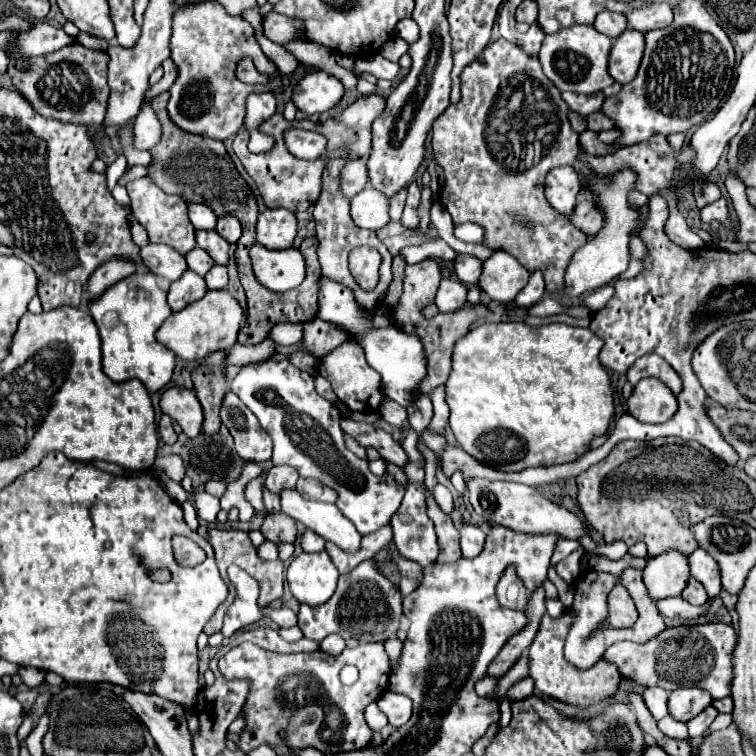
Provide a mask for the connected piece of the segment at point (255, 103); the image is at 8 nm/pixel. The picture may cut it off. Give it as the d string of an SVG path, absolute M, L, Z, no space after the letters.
M252 94L248 98L248 116L246 116L246 128L256 130L262 122L266 122L276 112L276 98L274 94Z

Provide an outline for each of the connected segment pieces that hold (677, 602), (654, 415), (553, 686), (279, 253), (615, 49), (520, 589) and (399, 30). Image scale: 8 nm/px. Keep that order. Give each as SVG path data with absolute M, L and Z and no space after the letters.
M676 596L676 598L664 598L660 602L656 602L658 610L662 616L666 618L700 618L704 612L710 610L712 606L712 598L708 598L706 604L702 606L694 606L690 602L686 602L682 596Z
M648 378L634 386L632 396L628 398L628 410L640 422L662 424L678 412L678 402L660 380Z
M566 610L566 614L558 620L552 620L548 614L544 616L540 630L534 638L534 642L530 644L530 678L536 684L536 690L544 696L550 696L554 700L560 700L564 704L570 706L578 706L578 708L590 708L598 702L602 702L604 698L610 698L616 694L618 684L620 684L620 674L616 672L616 666L606 664L604 660L600 660L598 664L594 664L588 670L578 670L572 668L572 664L566 662L564 654L562 654L562 646L564 646L564 636L568 634L568 628L572 624L572 614Z
M262 244L250 248L252 268L258 282L274 292L286 292L302 284L306 276L304 256L296 248L268 250Z
M628 28L620 38L612 42L608 72L618 84L628 84L640 66L644 52L644 34Z
M512 564L504 570L504 574L498 582L498 588L496 588L496 596L498 596L498 602L506 608L520 610L520 612L526 610L528 590L526 590L524 582L520 580L520 576L516 574L516 568Z
M404 18L400 20L400 24L396 26L396 34L406 40L408 44L414 44L418 40L418 28L416 28L416 22L412 18Z

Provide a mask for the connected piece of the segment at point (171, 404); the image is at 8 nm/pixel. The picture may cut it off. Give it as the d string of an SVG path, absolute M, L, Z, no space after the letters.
M184 386L168 388L160 398L160 410L176 420L188 438L196 438L202 430L202 406L194 394Z

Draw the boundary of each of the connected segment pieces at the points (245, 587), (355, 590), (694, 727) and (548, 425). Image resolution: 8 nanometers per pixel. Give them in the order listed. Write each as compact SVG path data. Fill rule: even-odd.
M234 564L228 568L228 578L234 582L238 596L226 612L224 628L222 628L224 638L230 638L234 632L254 624L262 618L262 610L258 606L258 594L260 594L258 582Z
M360 562L350 574L340 576L334 596L322 606L300 606L298 626L306 638L324 640L328 634L340 634L348 646L360 642L384 642L396 636L402 618L402 596L398 588L386 580L374 566L374 562Z
M708 706L706 710L702 710L696 718L692 718L690 722L688 722L688 732L690 732L690 738L696 738L696 736L702 736L706 730L708 730L708 726L712 724L712 720L716 718L716 710L712 708L712 706Z
M500 322L500 324L482 324L474 330L470 330L466 336L456 340L454 352L452 352L452 372L448 380L444 382L446 388L446 404L450 406L450 428L464 452L474 456L478 462L498 468L498 470L508 470L508 472L518 472L528 466L551 466L564 464L564 462L574 462L578 456L582 456L588 450L588 442L594 436L602 436L608 430L610 416L614 412L612 404L612 388L610 388L610 378L602 364L598 362L598 352L602 348L602 340L590 330L590 328L574 328L566 324L548 324L548 326L528 326L526 322Z

